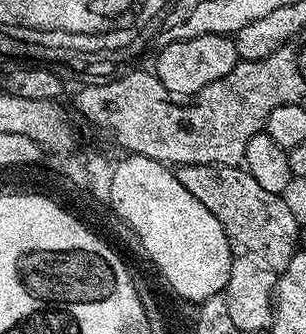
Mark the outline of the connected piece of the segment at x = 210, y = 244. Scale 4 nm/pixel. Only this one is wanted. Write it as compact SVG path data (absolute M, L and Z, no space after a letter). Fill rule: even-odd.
M126 154L110 172L110 205L116 215L124 218L143 238L144 246L150 251L153 260L158 260L160 274L168 277L177 291L184 293L192 300L207 300L210 296L225 293L232 253L228 238L220 222L208 211L204 202L192 198L184 186L180 186L177 175L167 165L152 158Z

